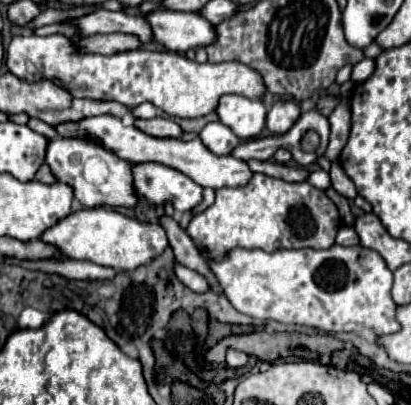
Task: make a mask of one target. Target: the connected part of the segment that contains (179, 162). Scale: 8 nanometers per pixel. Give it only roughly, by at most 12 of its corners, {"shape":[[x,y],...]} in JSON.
{"shape":[[117,116],[55,126],[101,144],[129,164],[159,162],[199,186],[243,186],[243,160],[205,144],[147,136]]}

